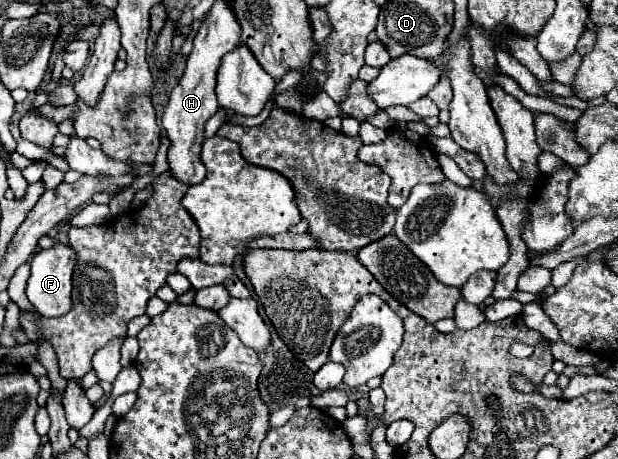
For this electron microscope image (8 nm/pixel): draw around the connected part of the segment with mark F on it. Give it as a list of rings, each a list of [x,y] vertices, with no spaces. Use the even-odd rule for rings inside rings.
[[[54,245],[50,249],[38,251],[32,261],[32,273],[26,285],[26,297],[42,317],[66,315],[72,307],[72,271],[76,265],[76,253],[66,245]]]

